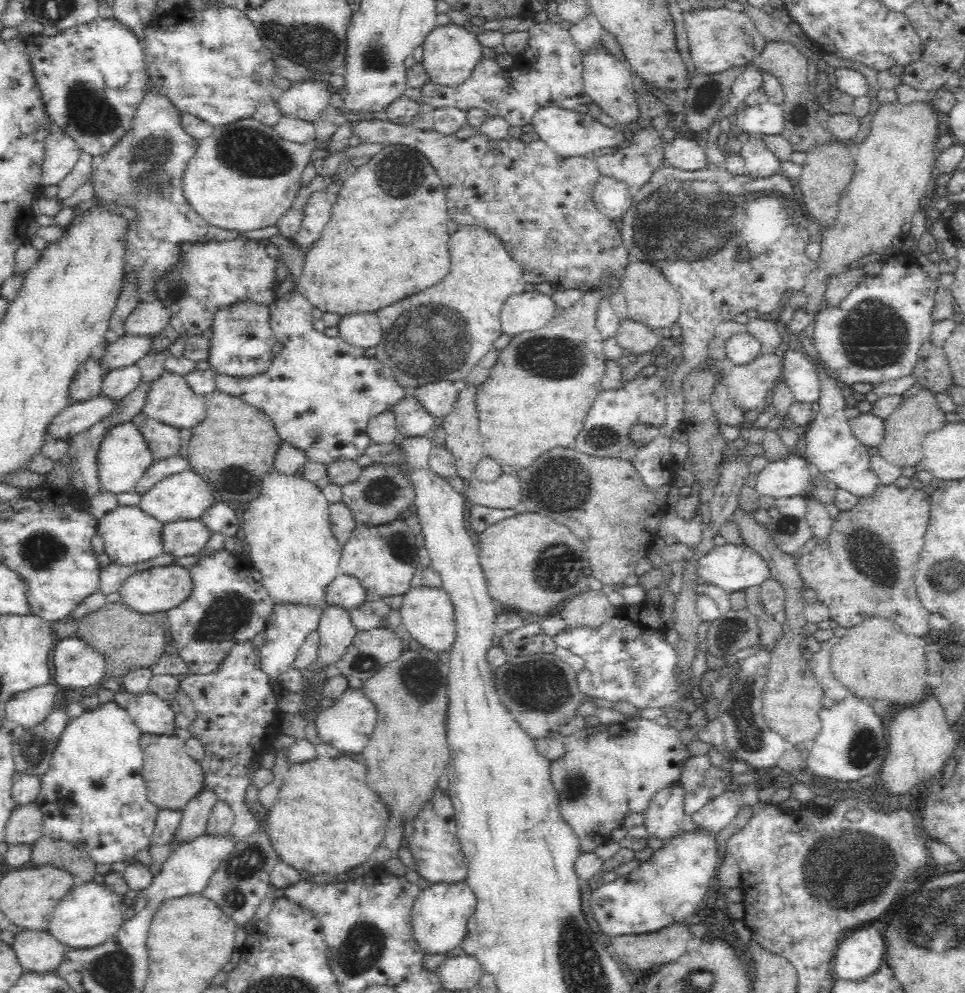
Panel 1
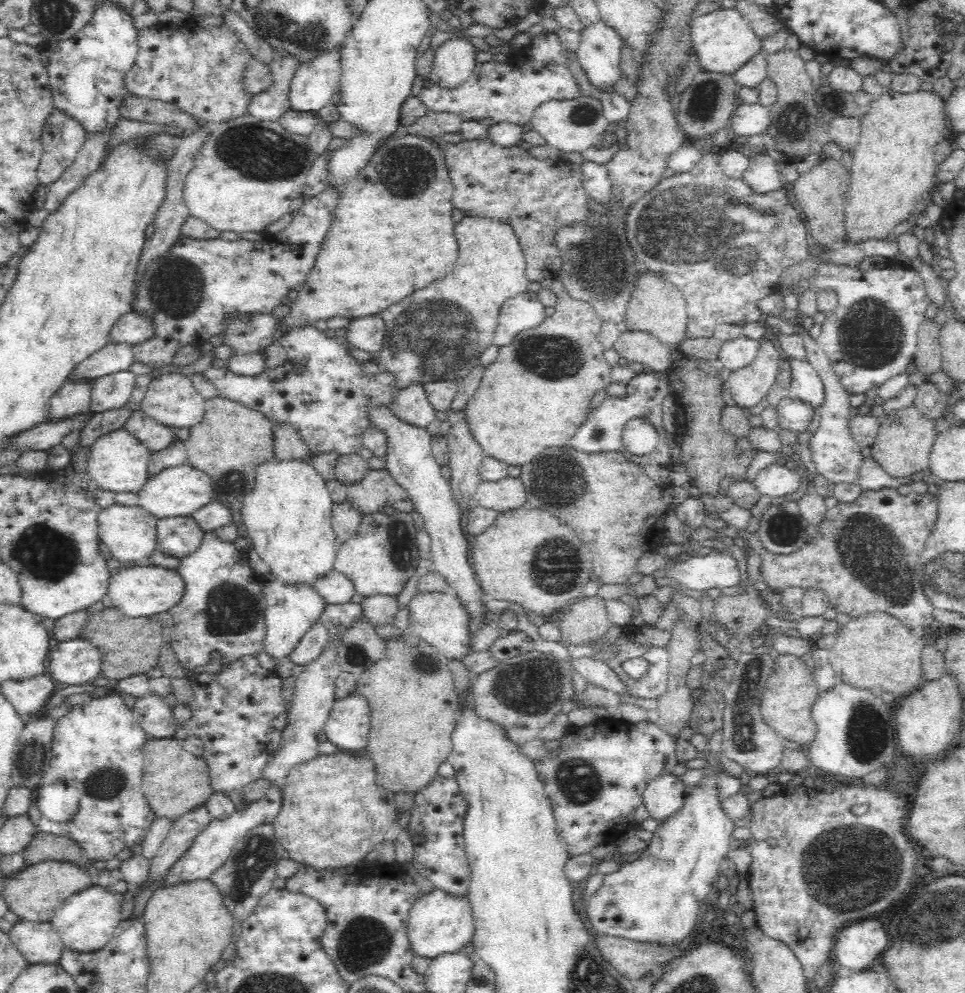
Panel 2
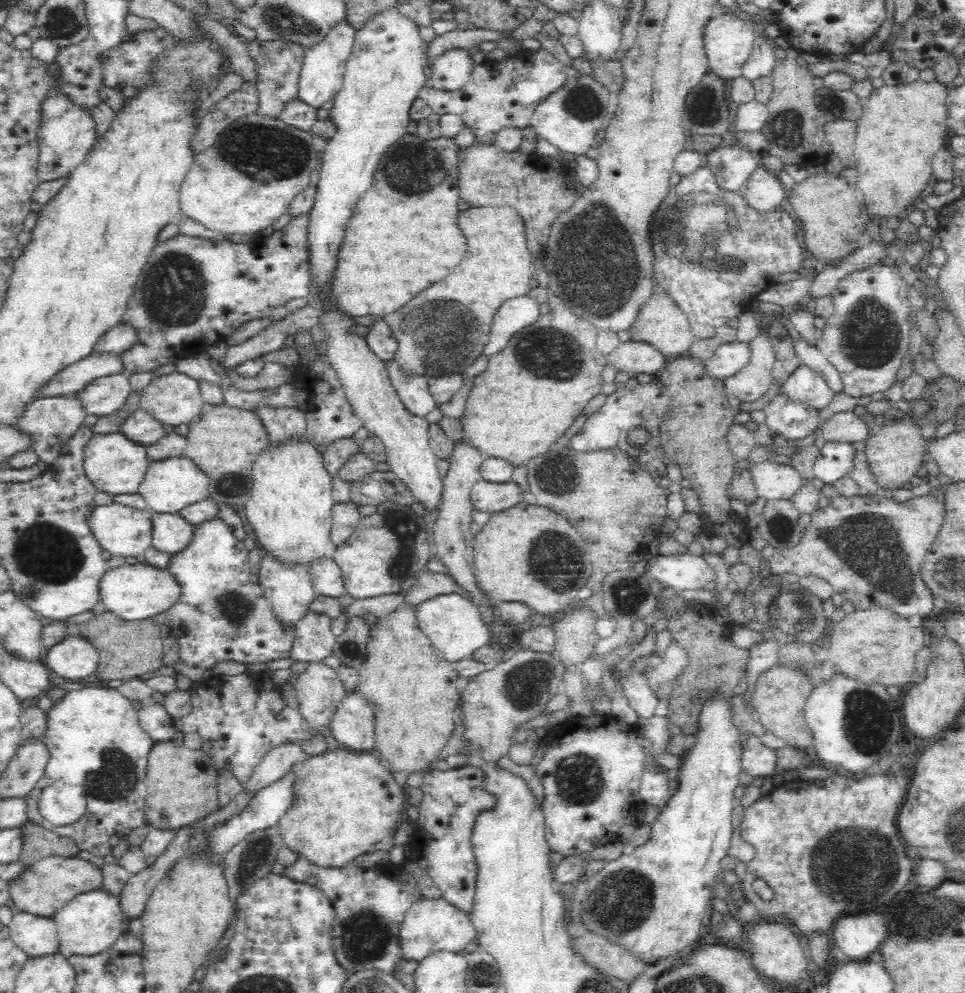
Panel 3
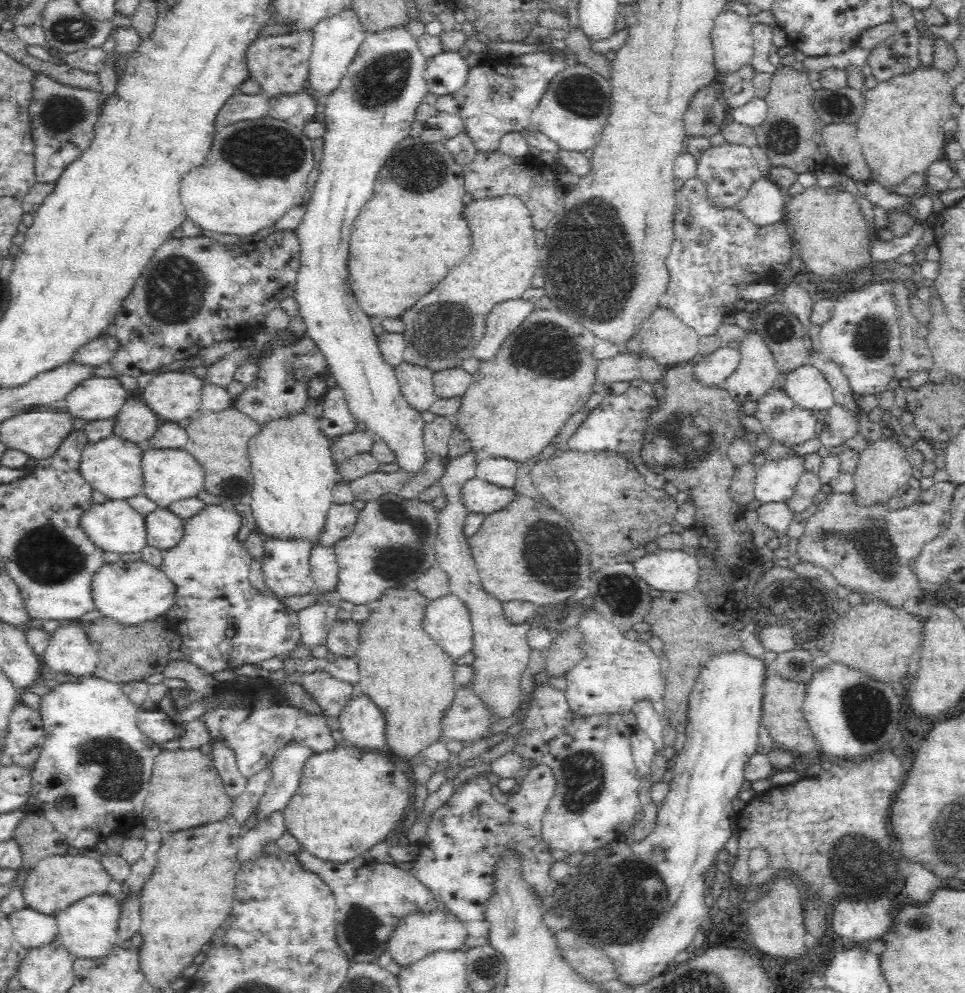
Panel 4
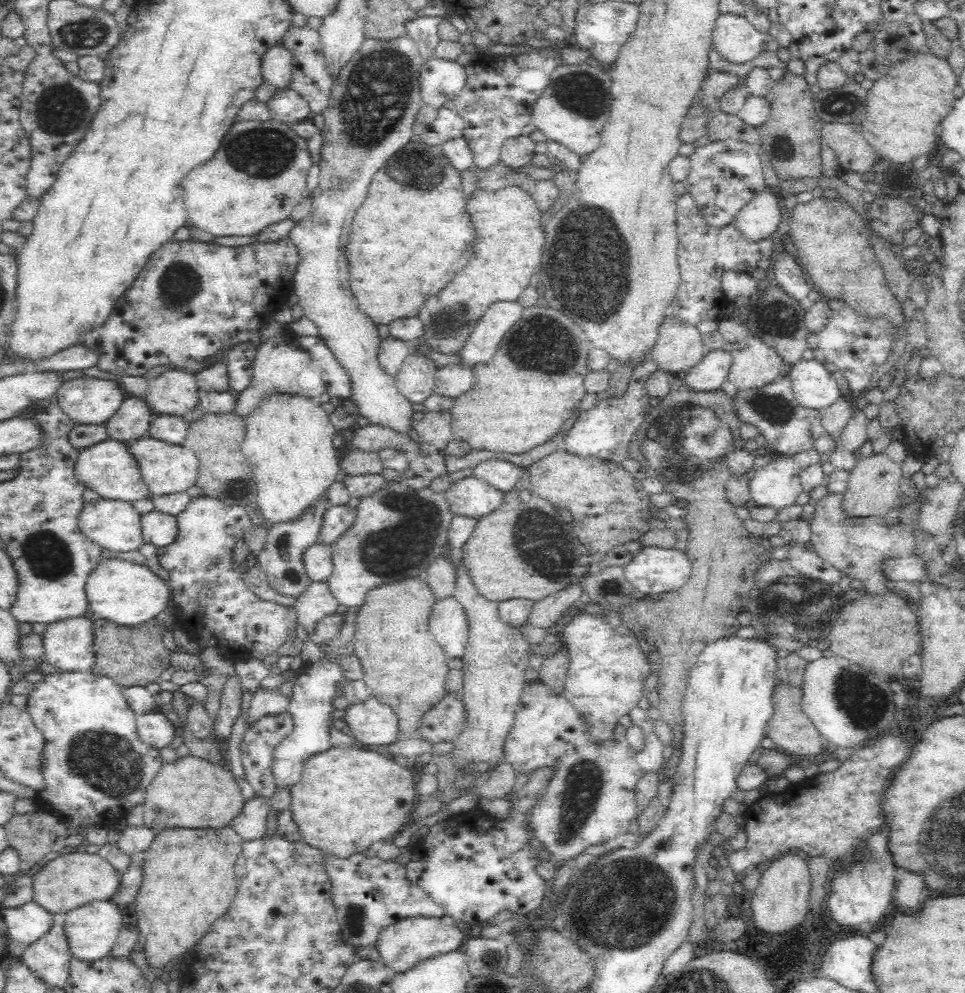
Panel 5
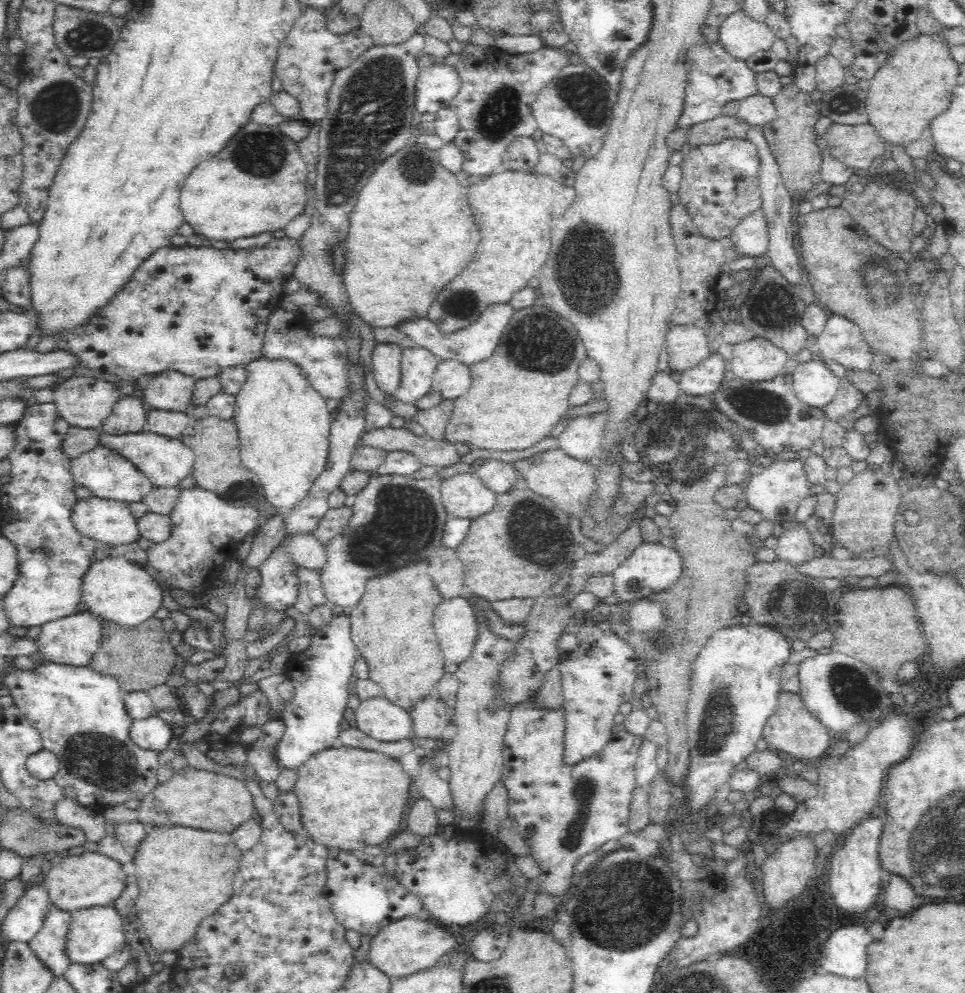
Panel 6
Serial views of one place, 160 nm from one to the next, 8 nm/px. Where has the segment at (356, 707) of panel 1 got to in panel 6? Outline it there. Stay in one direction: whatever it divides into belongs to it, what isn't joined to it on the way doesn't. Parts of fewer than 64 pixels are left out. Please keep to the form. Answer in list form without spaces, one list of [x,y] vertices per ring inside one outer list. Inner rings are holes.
[[[386,697],[360,701],[355,716],[357,728],[376,740],[396,742],[412,737],[413,719],[409,711]]]

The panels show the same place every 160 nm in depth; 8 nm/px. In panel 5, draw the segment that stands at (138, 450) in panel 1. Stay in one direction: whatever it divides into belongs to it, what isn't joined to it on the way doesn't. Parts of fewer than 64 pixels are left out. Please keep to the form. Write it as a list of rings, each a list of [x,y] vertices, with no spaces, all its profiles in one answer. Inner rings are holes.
[[[110,437],[80,450],[77,454],[74,472],[78,482],[105,499],[136,502],[136,500],[150,496],[150,489],[142,478],[139,464],[128,452],[125,443]]]

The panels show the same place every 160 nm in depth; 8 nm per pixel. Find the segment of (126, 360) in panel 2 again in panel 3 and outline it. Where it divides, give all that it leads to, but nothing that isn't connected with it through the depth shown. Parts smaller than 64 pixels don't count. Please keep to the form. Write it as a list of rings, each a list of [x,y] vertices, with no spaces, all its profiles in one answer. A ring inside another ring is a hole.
[[[96,354],[88,356],[63,366],[46,384],[40,385],[34,392],[33,398],[54,398],[66,396],[77,398],[78,392],[96,378],[120,374],[122,363],[118,354]]]

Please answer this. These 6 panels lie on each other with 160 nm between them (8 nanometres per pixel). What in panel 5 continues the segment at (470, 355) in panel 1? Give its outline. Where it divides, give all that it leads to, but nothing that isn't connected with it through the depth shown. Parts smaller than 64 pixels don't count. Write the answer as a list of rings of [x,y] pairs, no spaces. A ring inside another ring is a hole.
[[[512,185],[500,187],[494,190],[476,190],[468,200],[466,200],[466,210],[472,216],[472,222],[478,232],[476,240],[476,250],[468,262],[468,266],[456,274],[456,278],[434,298],[426,302],[420,310],[420,321],[424,323],[424,340],[420,344],[425,344],[428,348],[434,348],[443,354],[457,354],[457,350],[462,346],[471,330],[484,314],[484,311],[498,300],[514,302],[520,296],[522,290],[526,290],[530,276],[540,270],[542,262],[542,250],[544,250],[544,230],[542,230],[542,209],[540,203],[534,200],[532,193],[526,191],[524,187]]]

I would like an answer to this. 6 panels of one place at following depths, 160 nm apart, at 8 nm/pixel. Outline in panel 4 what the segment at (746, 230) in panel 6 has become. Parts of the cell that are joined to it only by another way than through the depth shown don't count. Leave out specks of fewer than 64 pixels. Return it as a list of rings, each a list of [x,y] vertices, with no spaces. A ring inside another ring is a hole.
[[[765,174],[750,187],[748,194],[734,206],[734,209],[758,228],[777,224],[786,217],[787,199],[784,193],[785,191],[770,181]]]

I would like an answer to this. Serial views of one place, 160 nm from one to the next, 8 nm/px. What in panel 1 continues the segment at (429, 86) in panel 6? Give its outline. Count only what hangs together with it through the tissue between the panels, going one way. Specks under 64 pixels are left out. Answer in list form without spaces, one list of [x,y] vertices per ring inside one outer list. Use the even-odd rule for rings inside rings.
[[[454,23],[438,26],[432,30],[428,38],[422,42],[422,63],[428,73],[429,80],[442,86],[458,86],[470,78],[473,68],[483,57],[483,46],[477,39],[476,33],[466,30]]]

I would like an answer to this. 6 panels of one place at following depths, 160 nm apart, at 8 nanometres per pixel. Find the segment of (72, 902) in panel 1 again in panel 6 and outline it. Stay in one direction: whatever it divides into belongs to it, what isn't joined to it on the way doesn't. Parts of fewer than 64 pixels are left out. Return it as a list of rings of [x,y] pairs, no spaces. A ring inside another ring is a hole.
[[[112,904],[73,911],[72,924],[66,938],[66,952],[71,963],[96,964],[125,945],[123,919]]]

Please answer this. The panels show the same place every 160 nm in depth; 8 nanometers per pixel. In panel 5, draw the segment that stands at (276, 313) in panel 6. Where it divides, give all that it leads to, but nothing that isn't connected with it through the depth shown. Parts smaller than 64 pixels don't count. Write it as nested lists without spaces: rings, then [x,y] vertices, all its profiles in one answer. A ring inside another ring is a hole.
[[[284,325],[276,336],[263,340],[258,350],[253,353],[253,378],[250,386],[239,394],[234,412],[244,416],[264,395],[272,391],[298,393],[314,400],[317,400],[320,394],[329,394],[341,402],[351,400],[354,392],[353,378],[338,360],[336,353],[320,336],[303,337]]]

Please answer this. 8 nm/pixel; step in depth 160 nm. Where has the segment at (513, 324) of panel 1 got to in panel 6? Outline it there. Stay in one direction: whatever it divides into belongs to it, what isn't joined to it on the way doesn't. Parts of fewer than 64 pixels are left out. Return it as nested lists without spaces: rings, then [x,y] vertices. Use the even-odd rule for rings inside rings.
[[[500,303],[496,304],[496,306],[487,306],[474,322],[471,322],[468,326],[458,327],[453,331],[442,331],[428,317],[404,322],[397,328],[406,334],[414,344],[426,347],[440,360],[458,360],[470,366],[486,360],[491,357],[491,354],[494,354],[494,348],[498,346],[498,340],[500,340],[500,336],[502,336],[502,332],[505,329],[504,326],[511,319],[513,312],[514,310],[510,308],[509,303]]]

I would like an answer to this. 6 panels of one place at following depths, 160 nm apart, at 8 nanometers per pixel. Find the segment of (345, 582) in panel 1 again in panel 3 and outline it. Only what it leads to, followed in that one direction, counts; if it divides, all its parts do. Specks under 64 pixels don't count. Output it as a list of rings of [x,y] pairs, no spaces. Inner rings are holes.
[[[320,557],[309,564],[316,595],[339,598],[346,595],[341,568],[333,558]]]

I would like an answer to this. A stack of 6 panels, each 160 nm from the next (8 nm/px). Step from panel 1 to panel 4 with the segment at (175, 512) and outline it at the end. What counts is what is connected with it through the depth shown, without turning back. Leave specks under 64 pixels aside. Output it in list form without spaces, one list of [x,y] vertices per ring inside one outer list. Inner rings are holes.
[[[144,447],[141,449],[141,467],[143,468],[142,492],[156,502],[160,508],[181,498],[196,497],[204,490],[204,471],[198,461],[186,449],[170,447]]]

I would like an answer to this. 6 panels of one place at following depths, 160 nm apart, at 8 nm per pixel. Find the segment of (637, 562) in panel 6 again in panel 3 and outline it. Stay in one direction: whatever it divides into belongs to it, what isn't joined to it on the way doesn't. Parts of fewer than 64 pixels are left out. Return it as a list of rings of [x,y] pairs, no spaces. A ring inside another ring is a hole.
[[[691,552],[657,554],[653,561],[646,564],[645,574],[648,580],[666,584],[679,593],[698,591],[717,578],[712,567],[700,554]]]

